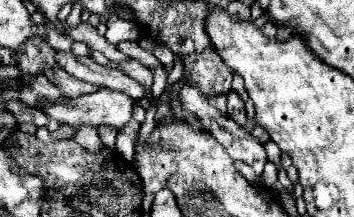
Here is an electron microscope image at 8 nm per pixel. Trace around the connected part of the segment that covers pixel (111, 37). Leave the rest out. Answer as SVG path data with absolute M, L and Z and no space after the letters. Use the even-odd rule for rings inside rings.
M110 16L110 20L108 20L108 30L106 30L106 40L110 42L110 44L118 44L118 42L122 42L122 40L132 40L132 42L136 42L138 38L142 36L142 32L138 30L138 28L134 28L134 24L132 22L124 22L124 20L120 20L118 16Z

